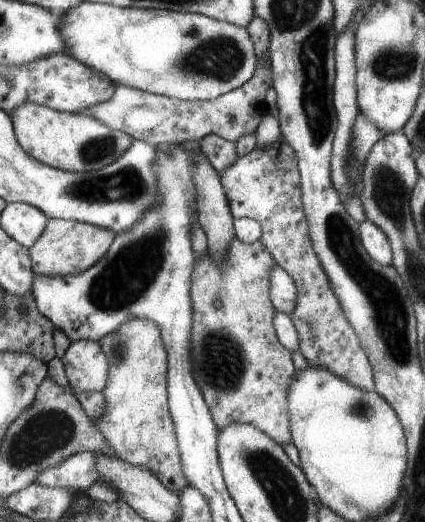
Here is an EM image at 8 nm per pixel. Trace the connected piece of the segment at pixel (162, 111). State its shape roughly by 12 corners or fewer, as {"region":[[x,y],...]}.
{"region":[[269,25],[247,29],[261,64],[217,99],[184,101],[117,85],[81,113],[155,147],[237,143],[255,132],[273,85]]}

